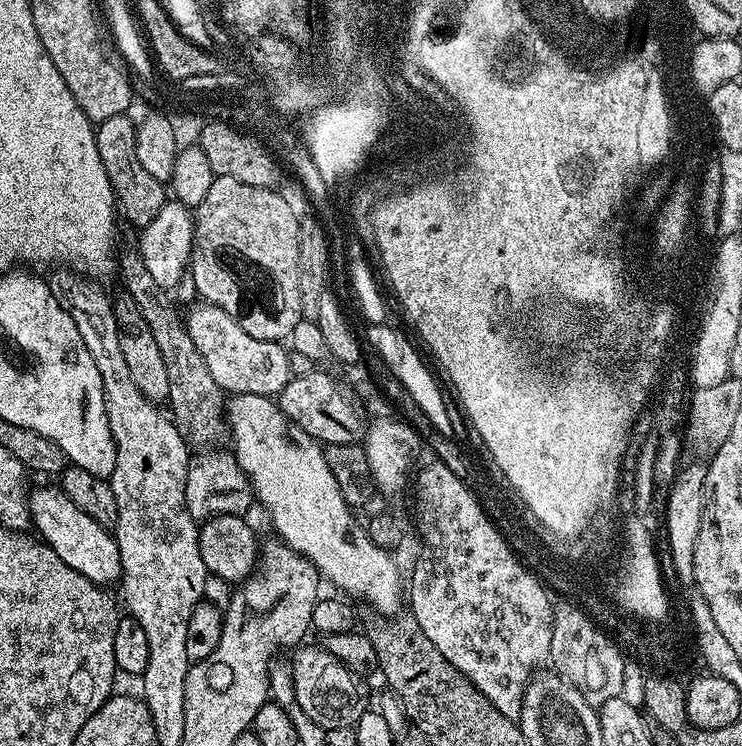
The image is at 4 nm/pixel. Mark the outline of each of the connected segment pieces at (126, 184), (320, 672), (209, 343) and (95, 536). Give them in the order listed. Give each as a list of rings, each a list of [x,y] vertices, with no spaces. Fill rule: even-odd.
[[[114,114],[114,118],[106,118],[95,125],[96,145],[98,146],[98,158],[102,158],[102,166],[106,166],[106,178],[110,178],[112,188],[116,192],[116,202],[119,211],[136,227],[136,230],[144,229],[150,222],[154,222],[158,210],[166,202],[165,185],[158,178],[153,178],[149,172],[138,162],[138,150],[136,149],[137,121],[131,120],[131,115]]]
[[[322,646],[304,647],[297,647],[290,657],[298,704],[322,728],[352,728],[370,708],[368,688],[360,681],[363,679]]]
[[[196,302],[188,312],[186,327],[211,377],[226,394],[258,394],[276,398],[293,377],[288,361],[289,349],[283,343],[250,338],[250,334],[246,334],[246,330],[226,314],[226,310],[218,310],[218,306]]]
[[[59,486],[52,488],[33,487],[28,500],[28,514],[31,527],[38,533],[39,539],[51,546],[54,554],[66,562],[78,574],[90,578],[90,582],[101,586],[112,586],[121,579],[122,562],[118,554],[115,535],[105,525],[100,524],[90,514],[78,510],[70,498],[66,498]]]

